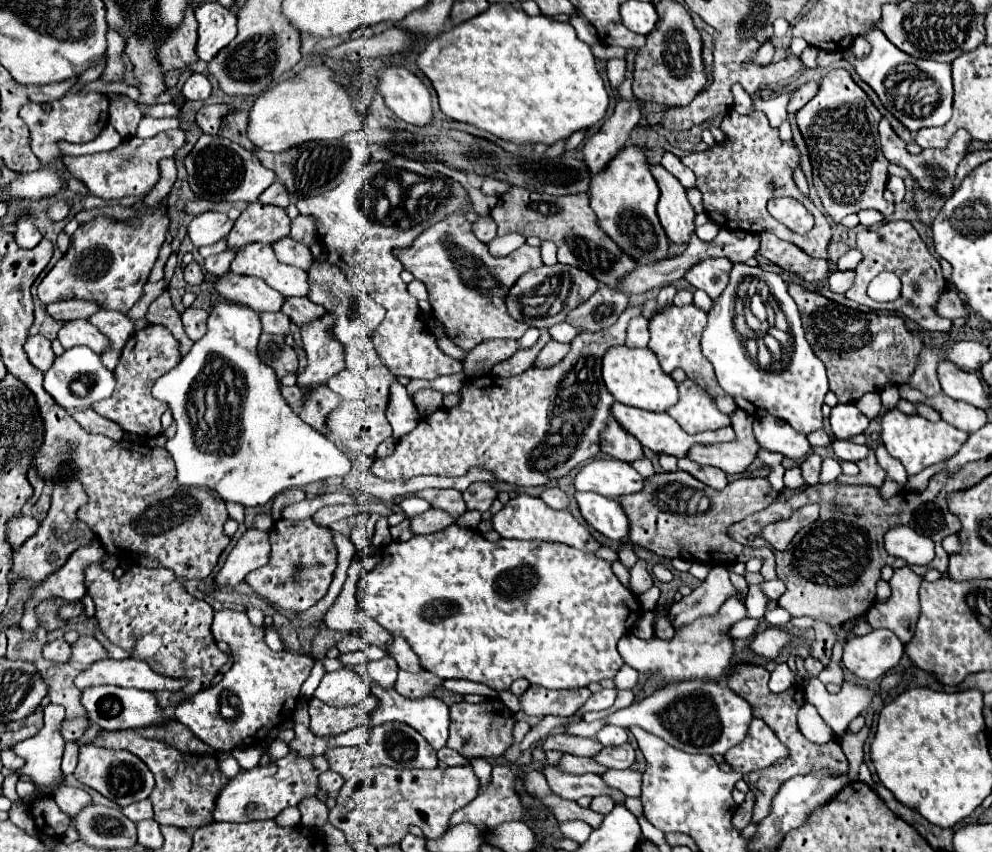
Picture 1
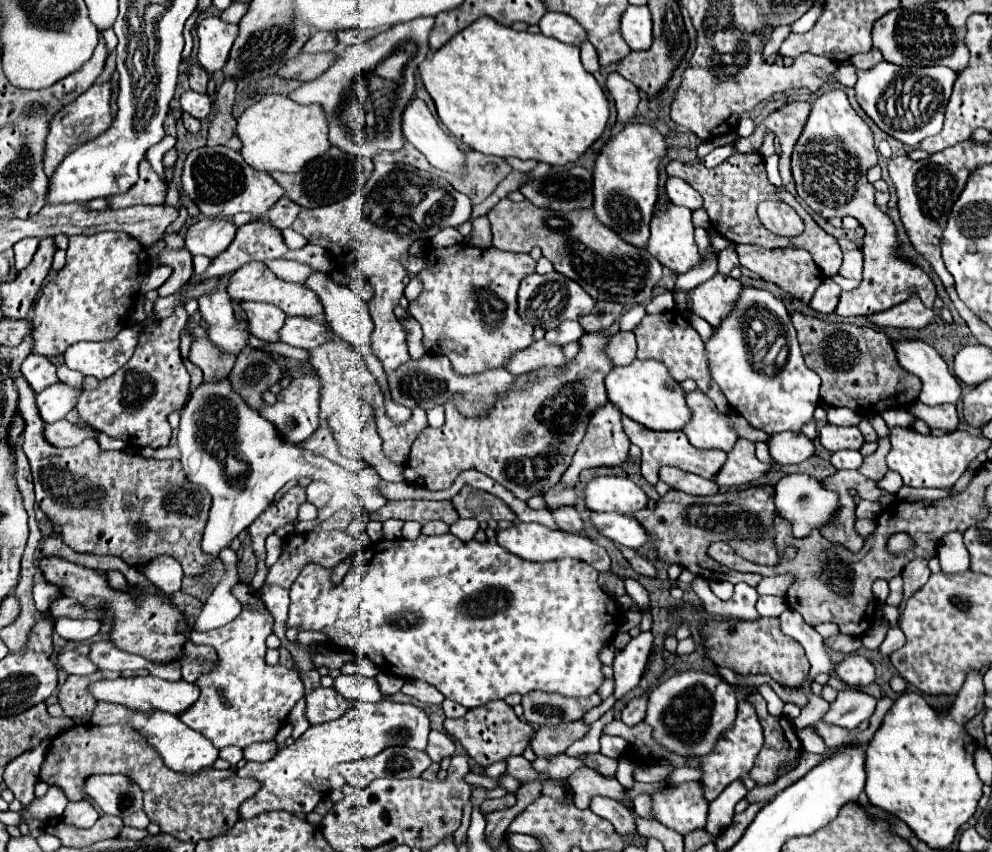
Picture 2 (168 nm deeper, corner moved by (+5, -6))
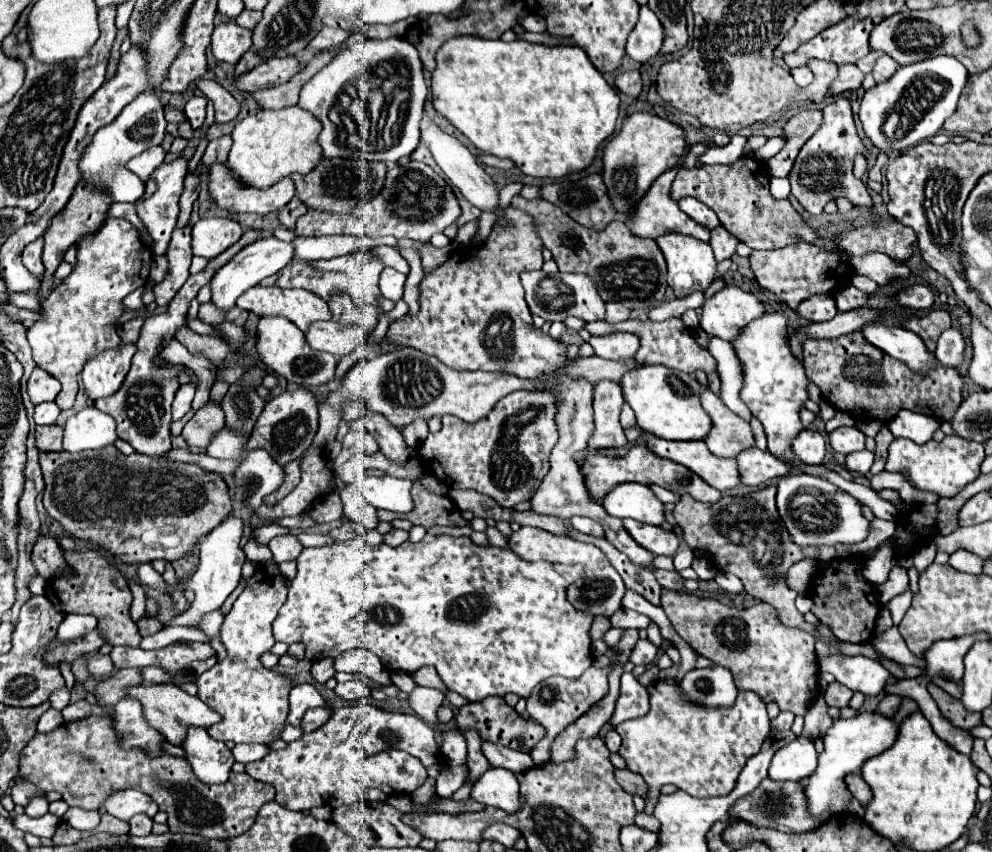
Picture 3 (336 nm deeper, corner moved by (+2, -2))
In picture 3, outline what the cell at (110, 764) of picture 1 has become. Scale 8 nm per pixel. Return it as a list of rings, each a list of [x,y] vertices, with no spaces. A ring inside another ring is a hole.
[[[127,789],[127,791],[117,791],[107,799],[105,811],[123,821],[129,821],[137,813],[145,813],[153,819],[157,813],[157,803],[149,795],[143,795],[141,791]]]

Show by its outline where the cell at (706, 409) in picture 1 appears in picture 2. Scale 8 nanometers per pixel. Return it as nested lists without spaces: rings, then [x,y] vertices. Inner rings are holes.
[[[698,389],[686,393],[686,403],[688,403],[690,411],[692,411],[690,421],[688,421],[688,423],[684,425],[684,429],[682,429],[684,435],[688,437],[688,441],[690,441],[692,445],[700,447],[700,449],[712,449],[712,447],[716,447],[716,449],[730,451],[730,449],[734,447],[736,439],[738,439],[738,435],[736,435],[736,431],[734,431],[734,427],[732,427],[730,417],[724,415],[724,413],[720,413],[720,411],[716,411],[716,405],[714,405],[704,393],[700,393]]]

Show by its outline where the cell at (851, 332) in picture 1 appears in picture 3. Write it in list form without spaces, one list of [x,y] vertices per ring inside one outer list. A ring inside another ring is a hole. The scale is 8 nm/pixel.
[[[847,333],[839,339],[815,339],[803,347],[807,377],[821,389],[821,397],[837,411],[849,413],[855,421],[891,421],[901,409],[951,421],[963,401],[963,377],[957,369],[937,367],[929,373],[915,373],[905,363],[871,347],[859,335]]]

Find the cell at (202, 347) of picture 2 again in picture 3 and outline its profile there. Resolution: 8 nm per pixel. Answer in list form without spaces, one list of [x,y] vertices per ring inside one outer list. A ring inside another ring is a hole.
[[[207,403],[203,409],[199,409],[193,419],[185,425],[183,429],[183,439],[187,441],[187,445],[191,447],[199,447],[205,449],[211,441],[211,435],[217,431],[221,431],[225,425],[223,419],[223,411],[219,405]]]

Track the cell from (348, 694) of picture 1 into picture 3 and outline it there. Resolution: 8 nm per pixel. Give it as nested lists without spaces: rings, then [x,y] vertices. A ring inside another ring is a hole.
[[[315,707],[315,709],[307,709],[303,719],[301,719],[301,729],[303,733],[311,733],[315,729],[319,729],[321,725],[325,725],[325,721],[329,719],[331,709],[327,707]]]

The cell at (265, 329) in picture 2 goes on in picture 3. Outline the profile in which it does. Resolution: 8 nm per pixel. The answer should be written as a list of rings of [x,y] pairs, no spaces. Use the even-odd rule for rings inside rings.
[[[275,317],[275,319],[259,319],[259,327],[257,327],[257,353],[259,359],[271,369],[275,371],[275,375],[285,377],[289,383],[313,389],[319,385],[327,385],[333,381],[335,377],[335,367],[337,367],[337,359],[329,353],[323,351],[315,351],[307,345],[303,333],[289,323],[289,319],[283,317]]]

